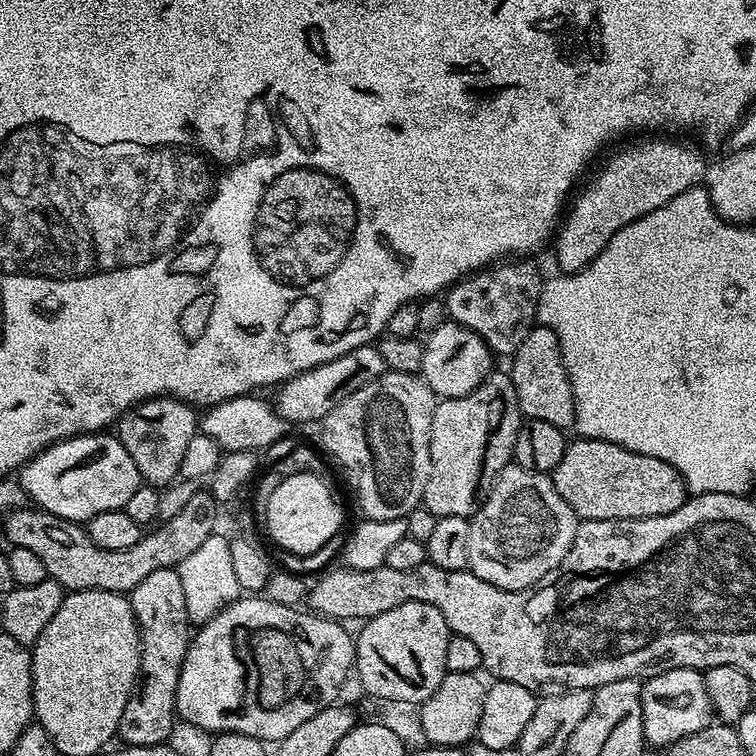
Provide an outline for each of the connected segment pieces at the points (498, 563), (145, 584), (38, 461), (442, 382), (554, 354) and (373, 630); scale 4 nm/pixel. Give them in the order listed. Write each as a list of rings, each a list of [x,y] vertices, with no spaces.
[[[515,462],[508,463],[502,471],[495,473],[492,493],[483,497],[475,516],[468,521],[470,526],[470,558],[468,568],[478,578],[499,588],[517,592],[523,588],[531,589],[539,584],[543,576],[549,576],[566,558],[574,542],[578,517],[558,494],[552,484],[552,477],[546,472],[526,470]]]
[[[175,568],[154,570],[138,586],[134,586],[130,593],[132,609],[136,624],[140,627],[140,675],[142,683],[138,694],[133,694],[126,702],[126,710],[122,710],[122,722],[118,733],[119,739],[127,746],[154,746],[163,744],[169,739],[172,727],[178,724],[176,715],[176,691],[178,678],[182,670],[182,662],[188,653],[190,643],[190,621],[186,610],[186,590],[182,590],[182,578]]]
[[[107,431],[90,432],[86,436],[71,436],[68,440],[60,440],[45,448],[33,460],[19,469],[18,481],[24,488],[27,499],[35,507],[44,512],[54,514],[63,520],[87,522],[98,514],[106,514],[110,510],[123,510],[126,502],[134,495],[142,483],[138,466],[134,466],[134,458],[122,446],[120,437]]]
[[[447,322],[426,336],[419,375],[438,398],[462,398],[470,394],[493,371],[494,354],[466,326]]]
[[[543,326],[532,328],[530,334],[526,334],[526,342],[518,346],[510,363],[510,375],[518,394],[521,413],[530,420],[541,420],[550,422],[550,426],[571,429],[576,423],[574,394],[560,357],[560,343],[554,330]]]
[[[406,602],[402,606],[394,606],[394,610],[386,610],[386,614],[378,614],[373,620],[367,621],[364,628],[355,637],[356,658],[354,661],[355,675],[360,675],[360,684],[372,696],[380,700],[397,700],[400,704],[423,704],[444,680],[446,666],[446,642],[449,638],[448,623],[434,606],[426,602]]]

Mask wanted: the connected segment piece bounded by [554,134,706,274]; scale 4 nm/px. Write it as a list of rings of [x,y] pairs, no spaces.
[[[648,134],[624,142],[629,144],[621,143],[621,148],[596,173],[591,173],[592,181],[571,197],[554,236],[556,264],[561,273],[582,271],[602,254],[606,242],[622,226],[630,226],[630,222],[658,210],[658,206],[666,206],[670,198],[678,198],[678,194],[703,181],[706,167],[703,154],[692,144],[667,140],[664,136],[667,135]]]

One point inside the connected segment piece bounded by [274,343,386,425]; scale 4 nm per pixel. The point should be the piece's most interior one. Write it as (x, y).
(308, 396)

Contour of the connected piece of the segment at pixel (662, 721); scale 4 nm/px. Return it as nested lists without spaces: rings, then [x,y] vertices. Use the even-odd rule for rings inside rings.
[[[675,668],[649,676],[640,690],[644,739],[660,750],[678,742],[713,723],[714,715],[710,695],[707,693],[705,673],[695,668]]]

